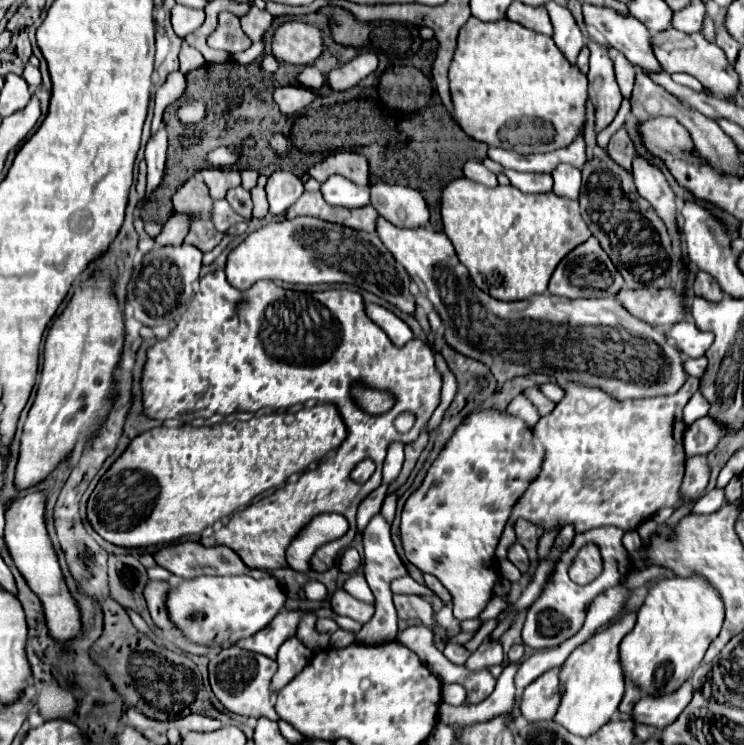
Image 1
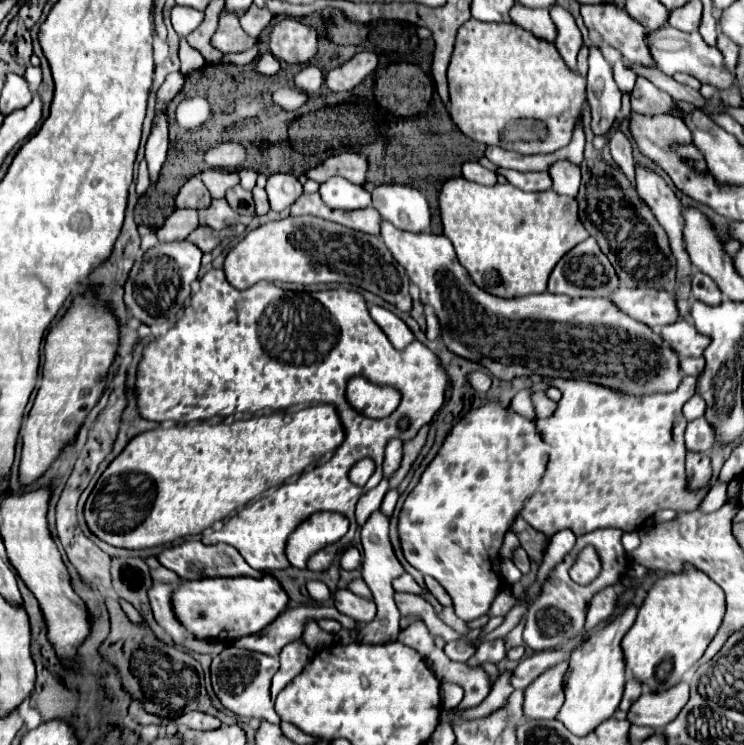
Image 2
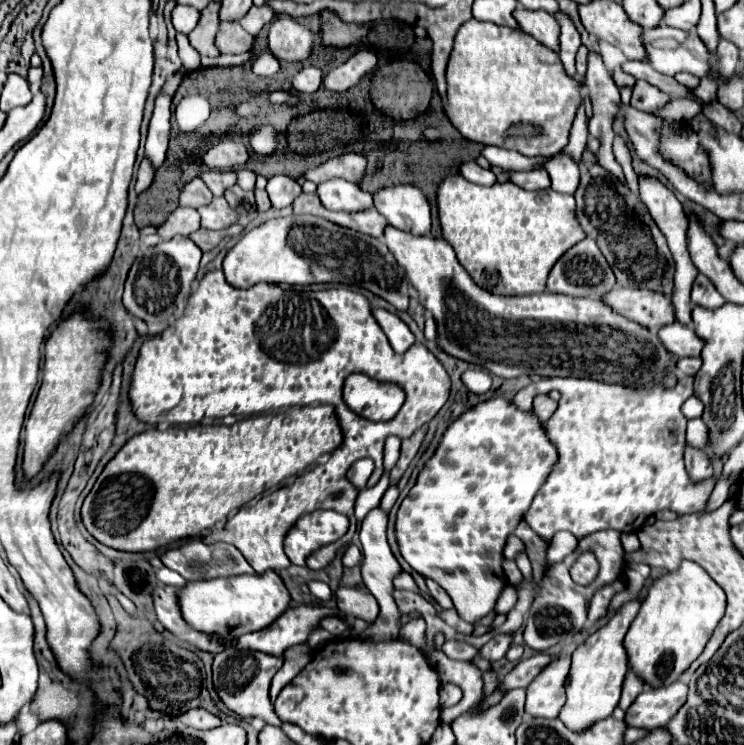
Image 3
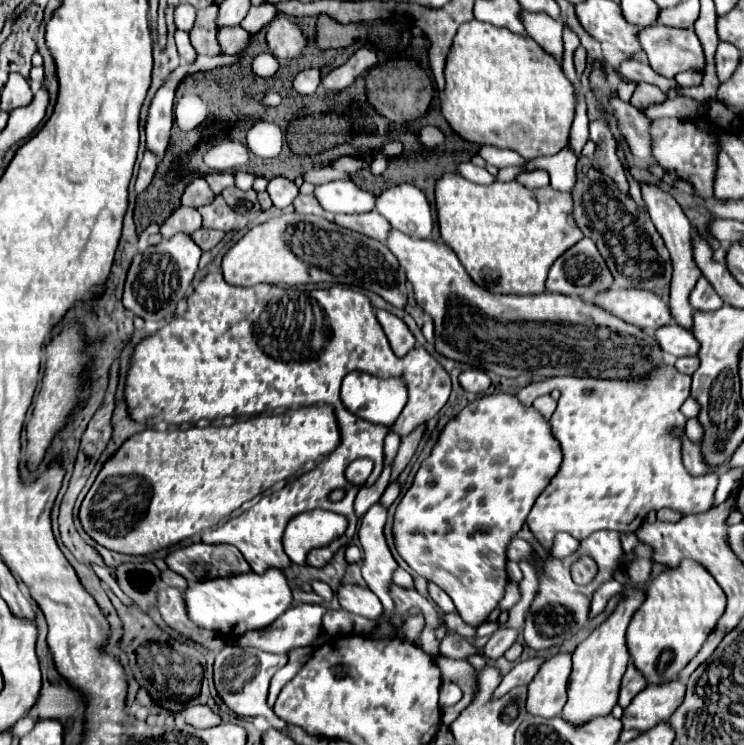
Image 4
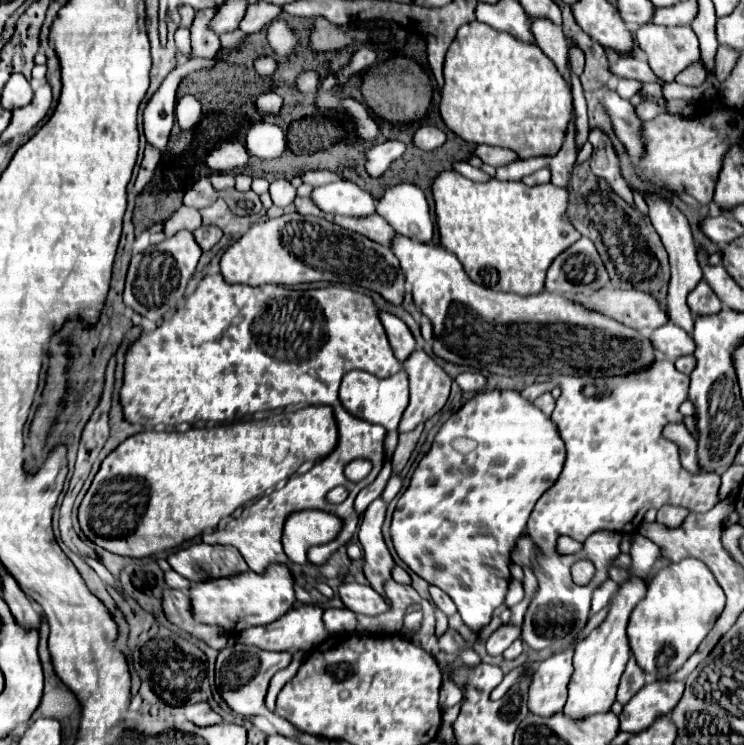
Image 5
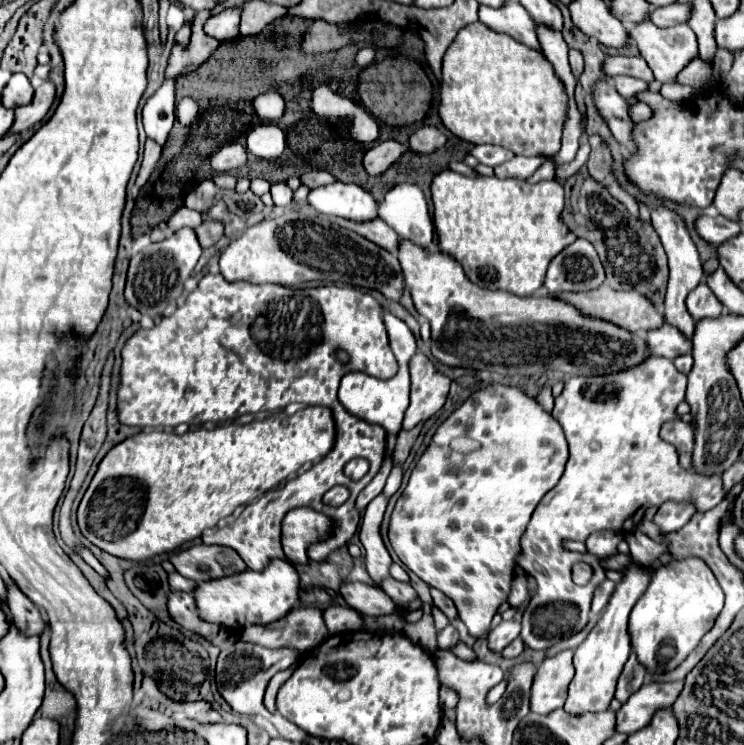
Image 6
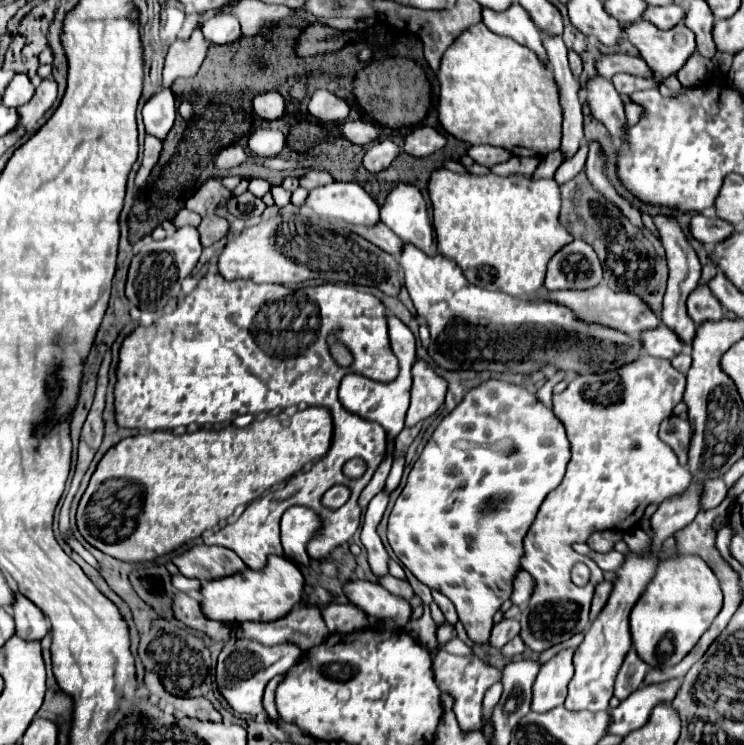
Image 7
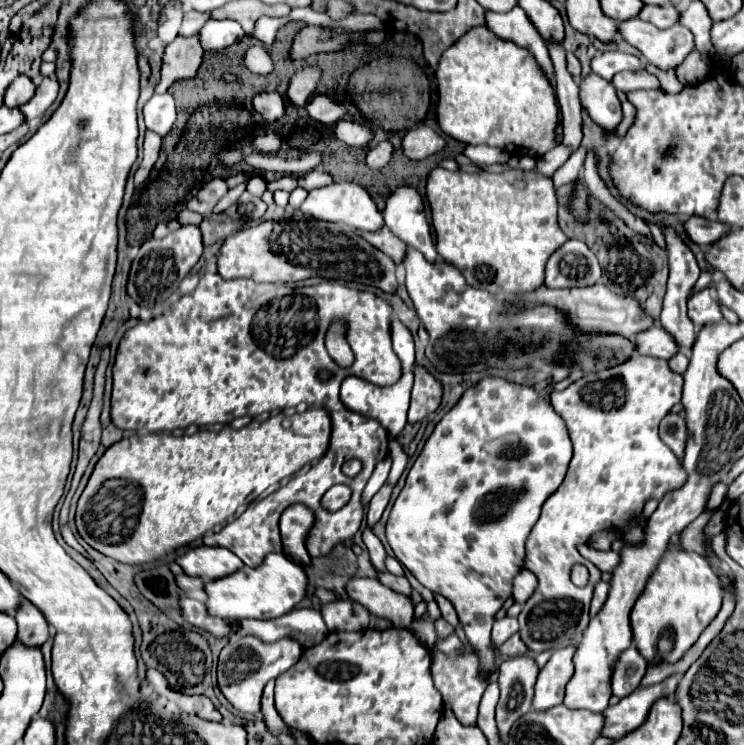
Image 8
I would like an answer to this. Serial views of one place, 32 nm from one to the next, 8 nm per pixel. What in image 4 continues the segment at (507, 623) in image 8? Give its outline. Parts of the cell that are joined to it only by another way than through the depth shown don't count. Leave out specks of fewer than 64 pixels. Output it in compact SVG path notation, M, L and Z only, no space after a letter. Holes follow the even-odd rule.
M498 628L486 642L484 654L488 658L500 658L516 642L516 636L518 636L518 630L514 628Z

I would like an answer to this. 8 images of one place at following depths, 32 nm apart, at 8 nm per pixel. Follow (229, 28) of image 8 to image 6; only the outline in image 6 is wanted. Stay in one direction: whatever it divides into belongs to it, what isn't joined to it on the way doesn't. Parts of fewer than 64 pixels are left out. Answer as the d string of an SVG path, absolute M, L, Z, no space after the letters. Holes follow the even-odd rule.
M228 8L212 18L206 20L204 24L204 32L212 38L216 38L218 42L226 42L226 40L234 40L240 36L240 30L238 30L238 24L240 24L240 16L234 8Z

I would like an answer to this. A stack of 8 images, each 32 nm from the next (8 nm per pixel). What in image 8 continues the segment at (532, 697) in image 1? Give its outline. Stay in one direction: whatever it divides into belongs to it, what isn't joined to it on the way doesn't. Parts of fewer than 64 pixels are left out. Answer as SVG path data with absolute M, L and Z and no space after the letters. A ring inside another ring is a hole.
M562 646L552 652L550 660L540 670L534 686L536 690L534 702L532 702L534 710L548 710L552 706L562 704L564 688L574 672L574 664L572 664L574 652L576 652L574 646Z

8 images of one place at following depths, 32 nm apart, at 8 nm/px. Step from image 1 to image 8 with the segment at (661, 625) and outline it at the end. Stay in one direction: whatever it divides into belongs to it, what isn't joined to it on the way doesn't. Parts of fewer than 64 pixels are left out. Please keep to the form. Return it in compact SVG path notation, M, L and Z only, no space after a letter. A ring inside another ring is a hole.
M682 548L666 550L664 556L660 558L656 570L648 578L648 584L646 584L642 596L636 600L636 604L632 608L632 616L630 616L632 632L634 632L634 640L636 640L640 654L648 662L676 662L676 660L680 660L680 656L698 640L700 632L716 616L720 606L722 606L720 580L716 576L716 572L712 570L712 566L706 562L706 558L696 552L686 552Z

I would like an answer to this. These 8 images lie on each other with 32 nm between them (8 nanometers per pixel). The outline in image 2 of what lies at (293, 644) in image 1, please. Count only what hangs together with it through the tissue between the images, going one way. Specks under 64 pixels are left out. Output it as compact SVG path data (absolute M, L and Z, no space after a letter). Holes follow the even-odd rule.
M292 642L282 648L280 652L280 670L272 678L272 698L278 696L278 692L294 678L298 676L304 666L312 660L314 652L304 642Z

